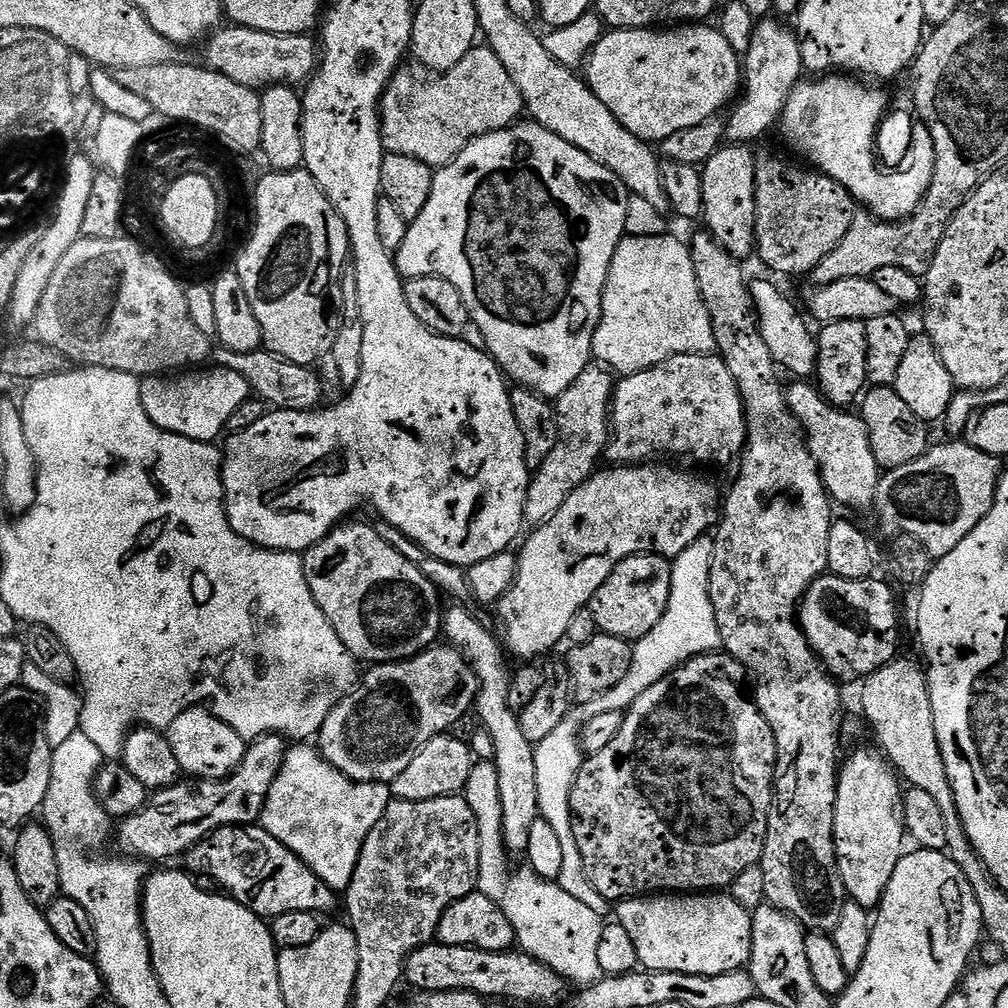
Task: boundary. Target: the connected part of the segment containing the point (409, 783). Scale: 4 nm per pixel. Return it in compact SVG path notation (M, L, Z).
M450 734L435 736L416 752L410 766L406 766L389 787L387 784L359 784L330 766L315 747L308 747L312 746L292 746L285 751L259 823L338 894L350 886L366 834L378 826L378 818L386 814L386 806L394 797L425 800L463 793L474 763L472 749L465 741L456 740Z

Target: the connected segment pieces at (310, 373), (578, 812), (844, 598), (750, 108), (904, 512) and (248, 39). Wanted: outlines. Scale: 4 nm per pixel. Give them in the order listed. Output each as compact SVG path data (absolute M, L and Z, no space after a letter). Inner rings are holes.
M217 347L214 352L215 367L234 370L252 388L253 393L263 400L265 405L282 412L310 412L321 407L324 396L324 384L316 373L315 367L298 362L290 362L278 354L263 347L252 352L235 352Z
M720 650L708 652L705 656L695 656L693 660L687 660L684 664L676 667L673 672L666 674L666 678L662 678L662 682L654 682L654 686L650 686L650 690L646 690L646 694L642 694L638 698L638 702L631 704L627 712L623 713L624 721L618 730L618 735L614 738L614 742L610 742L610 746L606 746L606 750L598 750L598 754L587 757L581 763L580 772L574 778L574 786L570 790L570 814L574 826L574 842L578 842L578 854L582 854L582 866L586 878L590 878L590 886L594 886L594 890L598 890L598 894L602 894L602 898L606 898L610 902L619 902L631 900L633 896L647 896L649 894L704 894L709 890L728 890L731 889L734 878L738 878L738 874L742 874L742 870L750 870L759 865L766 846L768 815L772 809L772 794L776 782L776 739L774 738L774 730L770 730L770 722L766 722L766 718L760 713L760 708L749 692L750 673L734 657Z
M825 574L808 587L808 592L800 601L800 628L808 639L808 645L816 651L816 656L837 681L863 681L879 668L884 668L897 659L896 647L900 644L900 608L896 605L896 596L892 593L891 586L876 579L855 580Z
M780 18L759 21L754 30L754 38L750 38L750 50L743 53L742 95L724 123L724 139L728 144L752 146L755 145L755 140L762 139L771 128L775 129L780 123L780 115L784 112L790 94L801 83L803 76L800 75L805 75L799 35L793 29L791 32L783 23L787 24Z
M956 438L953 444L933 443L922 458L885 471L878 482L874 513L885 538L910 534L934 558L950 554L962 538L990 514L1000 485L1001 457L982 454Z
M224 26L213 31L204 46L203 67L231 78L238 86L257 90L273 88L275 84L303 85L318 63L317 41L308 34L266 34L262 30Z

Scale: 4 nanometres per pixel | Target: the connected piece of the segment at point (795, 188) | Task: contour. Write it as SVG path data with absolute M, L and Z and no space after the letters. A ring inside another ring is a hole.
M757 155L756 158L756 250L755 255L772 272L781 272L784 276L807 277L846 238L846 230L854 222L858 211L857 201L834 178L811 167L799 168L796 164L787 164L776 156Z

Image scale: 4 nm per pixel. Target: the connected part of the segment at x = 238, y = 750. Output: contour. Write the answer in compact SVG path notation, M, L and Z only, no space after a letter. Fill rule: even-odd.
M211 707L188 708L166 730L170 750L178 758L178 766L185 777L193 780L224 780L240 769L244 761L246 742L222 718L212 713Z

